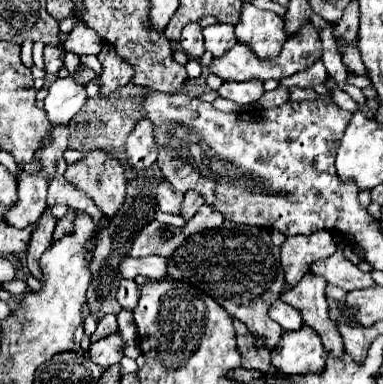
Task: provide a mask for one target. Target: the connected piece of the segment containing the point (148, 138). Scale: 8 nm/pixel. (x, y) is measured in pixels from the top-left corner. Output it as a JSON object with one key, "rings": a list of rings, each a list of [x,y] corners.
{"rings":[[[141,118],[137,122],[135,130],[129,134],[125,162],[129,162],[137,170],[149,168],[157,160],[159,148],[157,148],[157,142],[155,142],[153,128],[155,126],[153,126],[153,122],[149,118]]]}

